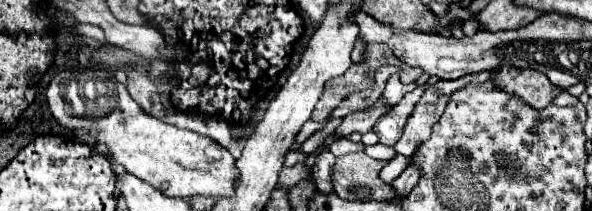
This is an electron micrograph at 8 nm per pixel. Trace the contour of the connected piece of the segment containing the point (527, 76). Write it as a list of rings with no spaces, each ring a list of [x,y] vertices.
[[[501,67],[493,81],[497,87],[503,87],[503,91],[519,95],[525,103],[537,109],[549,107],[553,99],[563,91],[561,87],[555,87],[545,75],[533,69]]]

